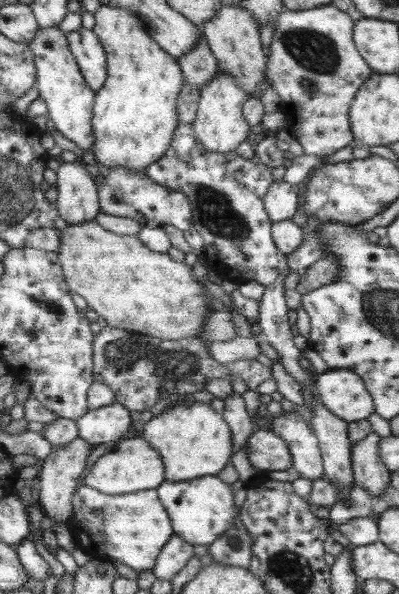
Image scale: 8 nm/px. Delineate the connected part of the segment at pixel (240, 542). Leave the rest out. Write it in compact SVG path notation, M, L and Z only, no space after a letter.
M240 516L235 517L233 523L217 541L209 545L208 553L213 562L247 568L251 563L252 540Z

